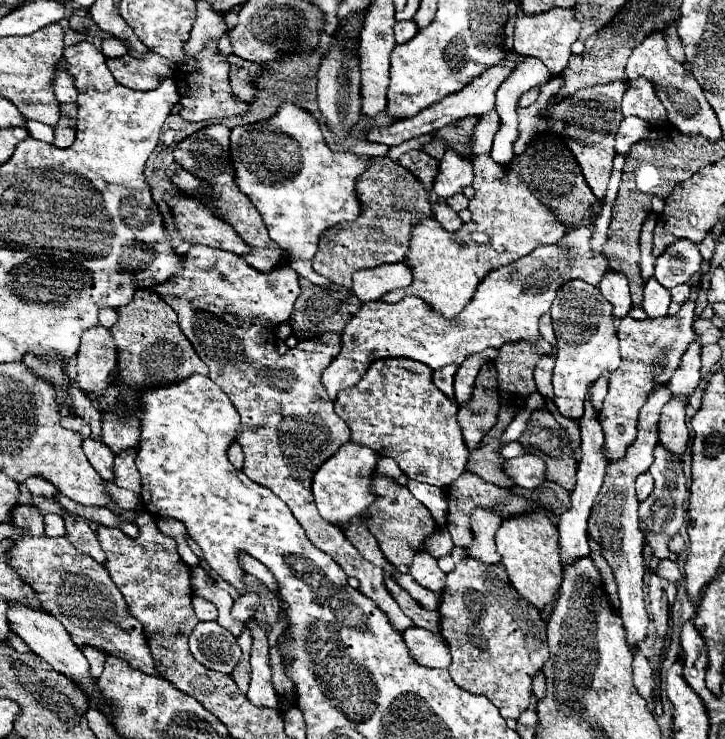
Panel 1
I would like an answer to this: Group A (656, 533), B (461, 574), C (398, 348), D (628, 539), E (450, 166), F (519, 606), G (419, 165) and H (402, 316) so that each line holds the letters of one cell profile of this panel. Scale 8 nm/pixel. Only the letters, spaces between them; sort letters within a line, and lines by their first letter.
A
B F
C H
D
E
G

